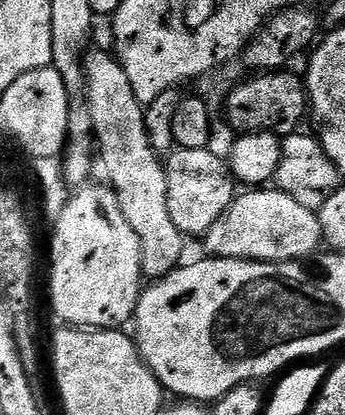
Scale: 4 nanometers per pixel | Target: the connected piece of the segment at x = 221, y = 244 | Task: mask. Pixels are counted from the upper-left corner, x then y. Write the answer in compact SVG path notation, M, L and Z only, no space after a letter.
M249 188L238 193L229 211L209 229L203 242L214 258L246 258L252 262L309 260L322 249L321 219L276 188Z

